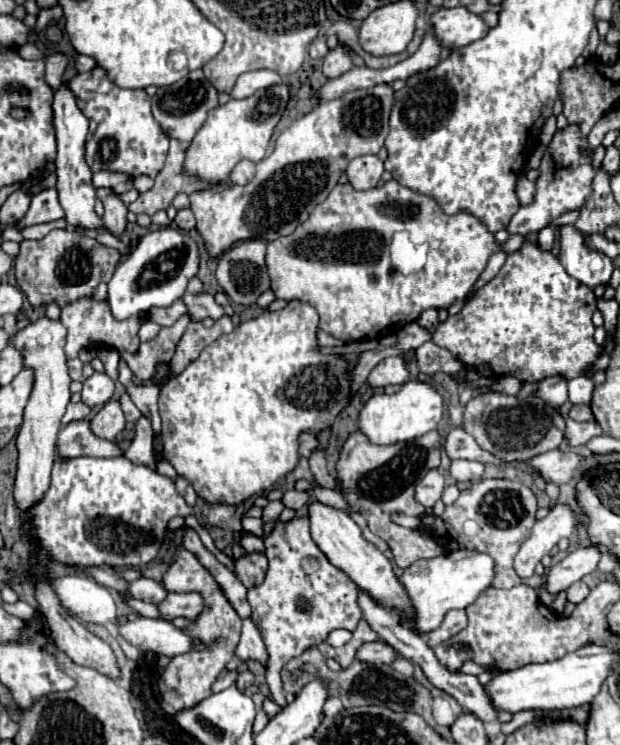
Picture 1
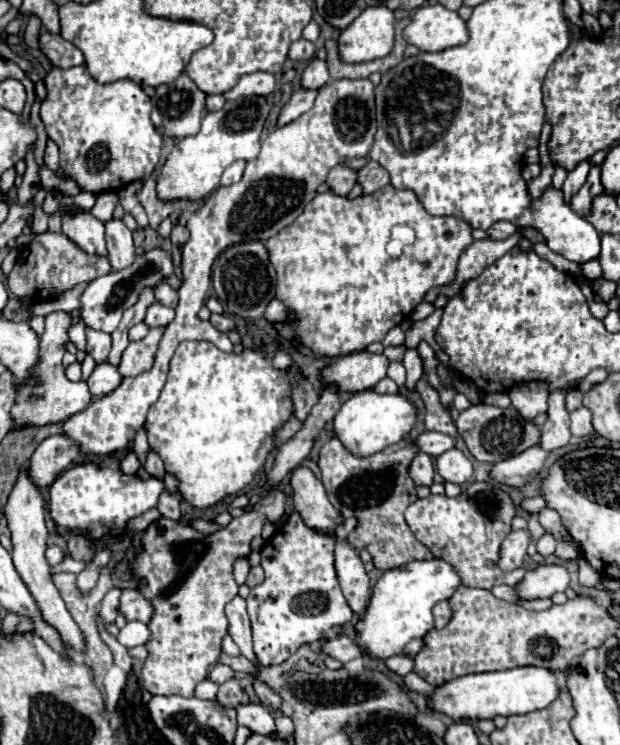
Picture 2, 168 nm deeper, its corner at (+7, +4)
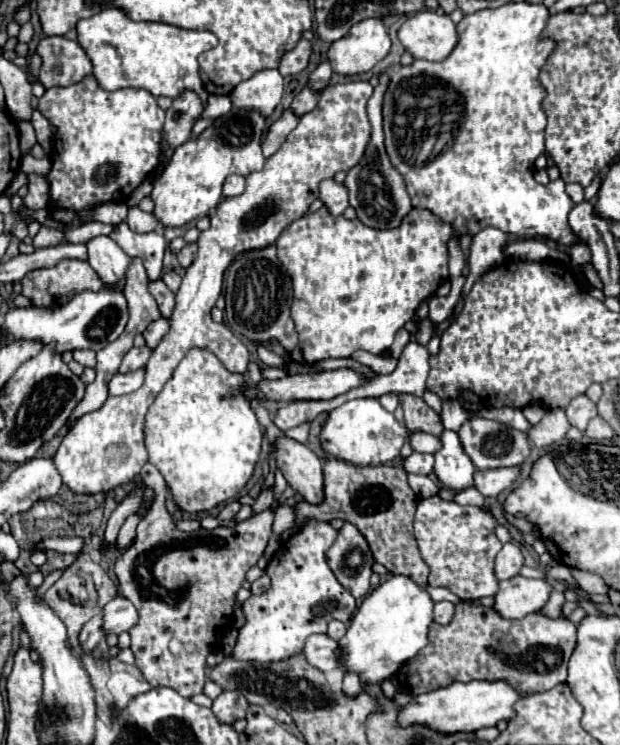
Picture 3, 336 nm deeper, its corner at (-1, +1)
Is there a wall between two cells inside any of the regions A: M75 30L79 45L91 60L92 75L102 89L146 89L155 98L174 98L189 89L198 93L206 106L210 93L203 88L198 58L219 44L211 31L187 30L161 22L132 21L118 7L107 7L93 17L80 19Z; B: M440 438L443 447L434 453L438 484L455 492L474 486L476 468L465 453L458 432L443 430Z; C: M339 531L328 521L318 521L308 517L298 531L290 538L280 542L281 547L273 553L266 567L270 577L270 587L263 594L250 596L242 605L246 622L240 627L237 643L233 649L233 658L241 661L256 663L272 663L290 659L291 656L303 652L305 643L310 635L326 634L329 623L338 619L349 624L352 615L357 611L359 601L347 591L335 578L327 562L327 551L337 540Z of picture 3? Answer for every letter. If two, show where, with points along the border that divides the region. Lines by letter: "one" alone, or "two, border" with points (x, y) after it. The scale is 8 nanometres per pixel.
A: one
B: one
C: one

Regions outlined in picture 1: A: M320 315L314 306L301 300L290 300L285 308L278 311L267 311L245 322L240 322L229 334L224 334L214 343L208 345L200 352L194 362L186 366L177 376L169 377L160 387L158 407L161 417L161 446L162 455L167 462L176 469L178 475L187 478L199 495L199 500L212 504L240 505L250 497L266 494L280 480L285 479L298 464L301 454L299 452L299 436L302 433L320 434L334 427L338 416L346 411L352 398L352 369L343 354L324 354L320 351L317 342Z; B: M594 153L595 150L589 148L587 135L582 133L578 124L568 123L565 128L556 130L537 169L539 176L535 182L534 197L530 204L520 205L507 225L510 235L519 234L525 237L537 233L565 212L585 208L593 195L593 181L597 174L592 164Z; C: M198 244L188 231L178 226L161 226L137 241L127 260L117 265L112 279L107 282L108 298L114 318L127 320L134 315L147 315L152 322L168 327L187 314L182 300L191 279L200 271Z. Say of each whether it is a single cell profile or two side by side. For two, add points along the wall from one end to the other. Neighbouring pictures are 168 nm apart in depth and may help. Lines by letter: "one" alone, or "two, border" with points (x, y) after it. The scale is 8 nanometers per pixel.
A: one
B: one
C: two, border (181, 299), (175, 299), (167, 306), (153, 306), (147, 314)

